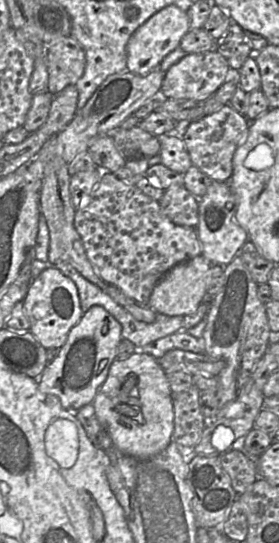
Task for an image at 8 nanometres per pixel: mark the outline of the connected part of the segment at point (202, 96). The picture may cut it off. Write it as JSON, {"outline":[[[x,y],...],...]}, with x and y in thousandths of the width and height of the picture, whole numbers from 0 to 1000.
{"outline":[[[774,92],[667,99],[591,133],[577,169],[599,182],[731,188],[810,149],[824,122]]]}

